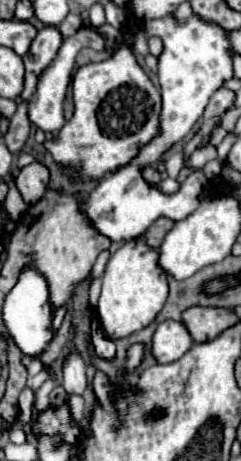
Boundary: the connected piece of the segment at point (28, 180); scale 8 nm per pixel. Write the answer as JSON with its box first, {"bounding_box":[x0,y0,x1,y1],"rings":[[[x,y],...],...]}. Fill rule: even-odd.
{"bounding_box":[16,163,48,205],"rings":[[[32,163],[32,165],[26,165],[18,177],[16,177],[16,187],[22,195],[22,199],[28,203],[28,205],[36,205],[44,193],[46,193],[46,187],[48,187],[48,169],[42,165],[42,163]]]}

